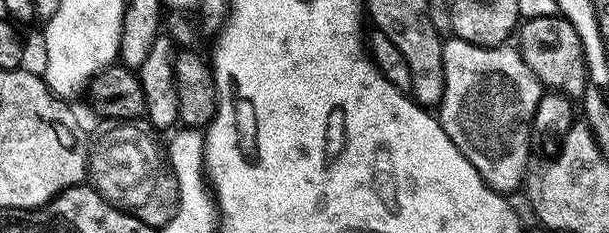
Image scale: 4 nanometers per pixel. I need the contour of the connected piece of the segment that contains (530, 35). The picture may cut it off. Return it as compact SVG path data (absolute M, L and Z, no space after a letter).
M561 16L523 21L516 34L516 46L524 64L528 64L547 91L566 94L575 100L585 99L586 87L590 84L590 76L586 73L586 53L570 21Z

